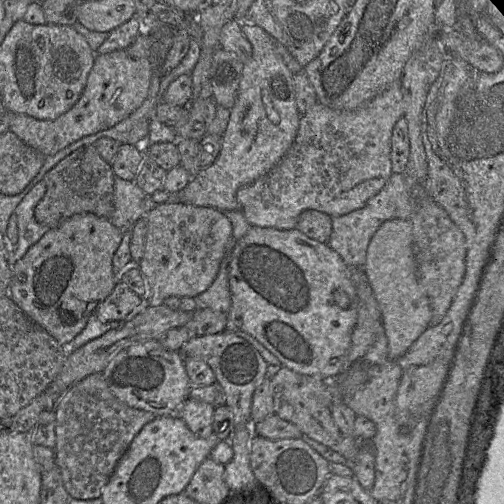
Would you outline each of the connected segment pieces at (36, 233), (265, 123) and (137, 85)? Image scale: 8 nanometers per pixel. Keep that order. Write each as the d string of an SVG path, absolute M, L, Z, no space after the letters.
M41 181L26 194L14 211L18 226L18 241L13 253L8 256L8 263L11 267L49 230L38 223L34 216L35 207L45 192L46 184Z
M242 21L241 30L252 45L252 55L244 63L236 100L221 136L221 150L215 161L201 168L179 192L154 192L150 196L154 205L175 197L180 203L197 207L211 207L222 212L237 210L237 190L269 172L293 144L301 117L296 106L293 73L276 53L276 41L263 28Z
M127 48L96 54L86 86L76 104L55 120L38 120L25 114L11 114L9 130L30 147L51 156L73 142L108 129L127 118L146 99L153 68L145 57L131 56Z

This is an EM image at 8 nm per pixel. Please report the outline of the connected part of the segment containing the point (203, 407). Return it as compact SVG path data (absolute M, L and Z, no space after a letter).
M188 398L179 408L177 415L199 438L208 438L213 433L214 407L205 402Z

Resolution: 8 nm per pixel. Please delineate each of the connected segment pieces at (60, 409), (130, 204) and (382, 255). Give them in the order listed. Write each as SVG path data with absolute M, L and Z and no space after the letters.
M101 373L89 375L69 388L54 403L53 412L56 435L55 464L60 470L64 488L69 496L80 500L101 497L102 488L109 481L133 438L145 424L155 419L155 415L151 412L131 408L120 402L109 390Z
M115 176L114 181L114 211L111 216L108 218L110 223L118 228L122 233L126 231L131 231L132 236L132 227L140 219L145 216L145 198L147 194L144 193L134 181L126 181Z
M391 219L380 225L369 242L363 270L381 310L389 358L398 360L430 326L432 318L428 297L418 281L412 223L409 219Z

